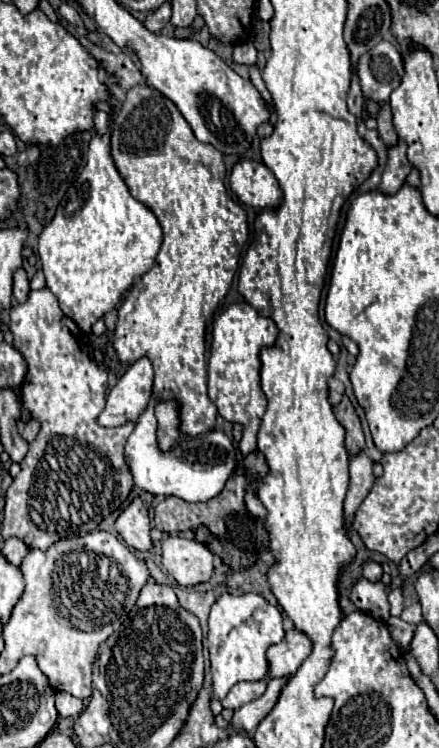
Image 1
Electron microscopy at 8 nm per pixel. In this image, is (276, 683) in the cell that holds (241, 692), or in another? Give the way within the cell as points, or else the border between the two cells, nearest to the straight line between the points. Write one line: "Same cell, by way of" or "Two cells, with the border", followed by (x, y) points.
Two cells, with the border (235, 712), (245, 704), (262, 697), (267, 689), (267, 679)

